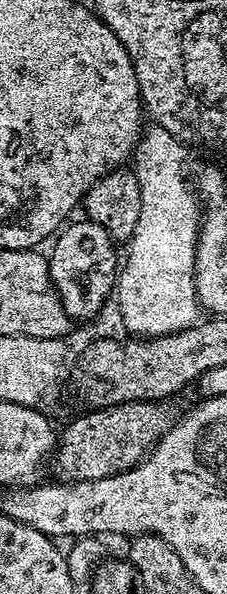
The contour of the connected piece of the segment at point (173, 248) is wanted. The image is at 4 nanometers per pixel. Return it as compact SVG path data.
M150 124L142 132L137 141L137 148L133 150L131 158L132 168L137 174L137 181L141 184L141 202L139 203L139 223L137 232L127 242L129 248L129 262L122 264L119 269L119 293L117 313L125 324L126 334L136 335L138 338L165 337L168 333L178 333L190 329L198 324L199 306L195 300L195 238L201 230L202 206L197 204L196 192L185 182L185 153L179 147L177 138L172 137L163 127Z

